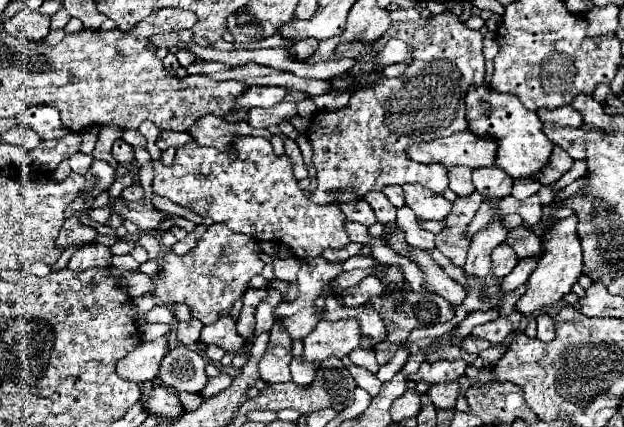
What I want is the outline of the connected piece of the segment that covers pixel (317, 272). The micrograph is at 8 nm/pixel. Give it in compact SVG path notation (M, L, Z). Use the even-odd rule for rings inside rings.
M322 255L316 259L304 259L298 279L298 297L294 301L278 303L274 315L290 317L296 311L302 311L304 307L312 307L322 287L340 273L342 273L342 263L328 263L328 259L324 259Z

